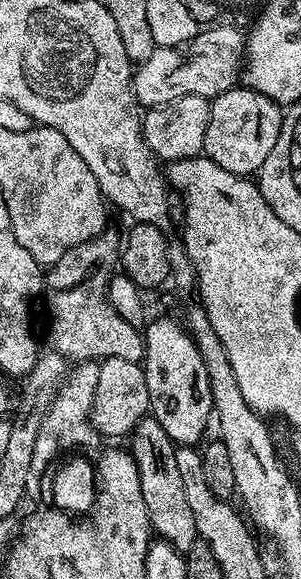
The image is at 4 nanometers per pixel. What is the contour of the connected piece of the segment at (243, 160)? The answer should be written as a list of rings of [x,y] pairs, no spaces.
[[[245,85],[228,88],[210,100],[208,133],[204,133],[202,146],[205,158],[216,161],[228,173],[257,176],[264,161],[268,161],[268,153],[272,153],[272,145],[276,145],[276,137],[280,137],[283,114],[283,108],[264,97],[264,93],[256,93]]]

